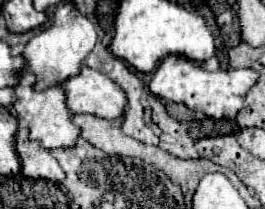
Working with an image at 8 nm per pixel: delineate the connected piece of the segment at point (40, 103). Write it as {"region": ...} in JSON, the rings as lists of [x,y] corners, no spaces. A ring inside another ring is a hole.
{"region":[[[28,71],[20,75],[20,85],[16,87],[18,103],[16,113],[18,115],[30,115],[30,139],[38,141],[44,149],[68,149],[76,145],[76,139],[80,137],[80,127],[72,123],[72,111],[68,111],[66,95],[62,87],[52,87],[48,91],[34,91],[36,77]]]}

